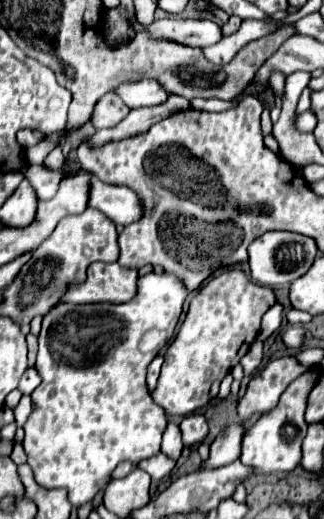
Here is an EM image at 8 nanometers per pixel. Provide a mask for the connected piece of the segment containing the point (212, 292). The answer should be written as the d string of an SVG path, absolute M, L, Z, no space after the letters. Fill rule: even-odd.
M227 269L213 277L193 297L187 317L165 353L159 385L153 391L153 399L167 415L195 413L217 397L219 385L227 373L231 373L231 359L247 353L261 329L261 317L275 303L273 289L257 285L241 269Z

